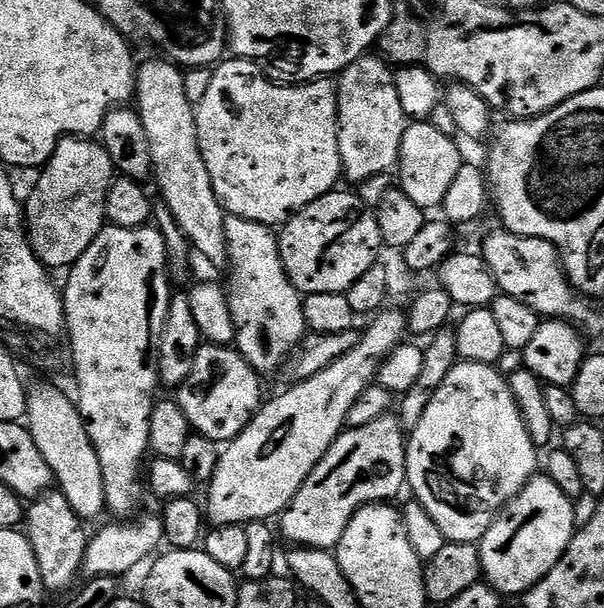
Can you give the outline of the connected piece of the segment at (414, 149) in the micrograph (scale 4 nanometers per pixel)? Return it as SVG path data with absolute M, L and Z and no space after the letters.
M412 122L405 127L400 147L398 187L410 198L410 202L425 210L439 209L443 205L446 190L450 190L462 163L460 148L456 142L453 137L442 134L442 130L438 130L430 122Z

